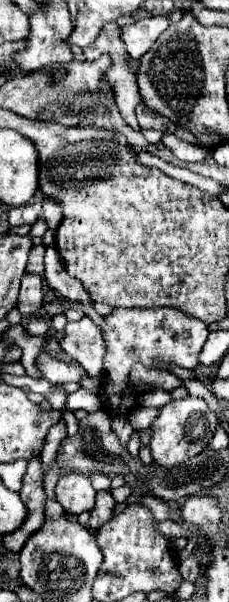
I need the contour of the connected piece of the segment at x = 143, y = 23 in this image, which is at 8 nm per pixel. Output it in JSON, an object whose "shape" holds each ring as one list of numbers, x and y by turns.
{"shape":[[147,16,129,26,123,26,121,40,127,48,127,54,131,58,141,58,155,44,155,40,167,30,167,26,169,26,167,16,157,16,157,18]]}

